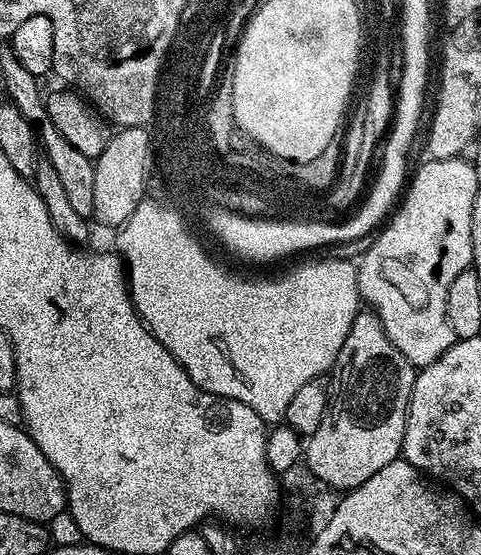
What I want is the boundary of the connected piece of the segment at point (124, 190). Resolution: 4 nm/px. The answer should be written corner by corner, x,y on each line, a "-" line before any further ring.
145,126
115,130
108,145
104,145
104,153
100,153
94,160
96,181
93,191
93,218
99,219
106,227
121,228
143,202
138,195
141,194
141,187
148,179
155,160
155,144
152,142
152,135
150,137
146,130

